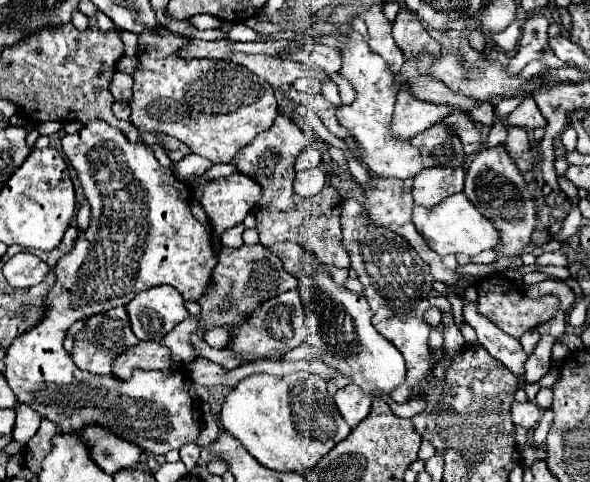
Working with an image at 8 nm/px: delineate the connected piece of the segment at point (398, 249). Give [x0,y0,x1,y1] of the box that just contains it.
[342,200,432,402]

